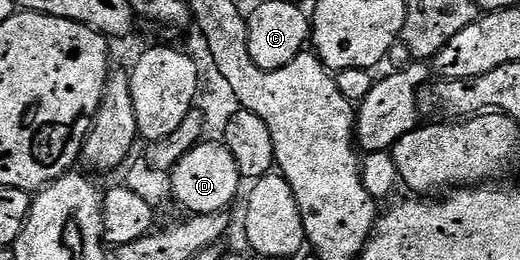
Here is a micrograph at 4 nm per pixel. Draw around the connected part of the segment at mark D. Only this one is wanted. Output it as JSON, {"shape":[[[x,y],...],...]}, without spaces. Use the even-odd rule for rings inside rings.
{"shape":[[[202,140],[197,143],[171,172],[173,178],[173,194],[183,209],[194,214],[219,214],[228,211],[229,205],[237,198],[243,179],[235,164],[235,156],[225,147],[224,141],[209,142]]]}

